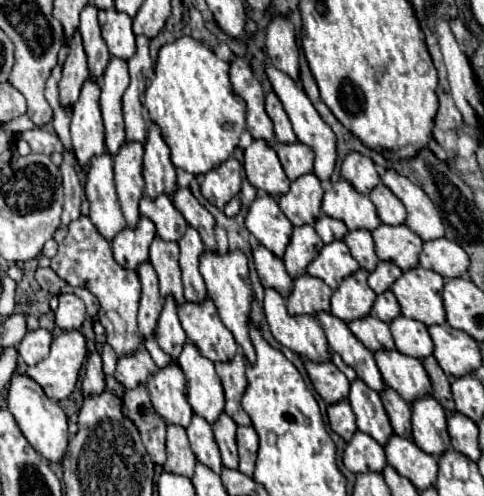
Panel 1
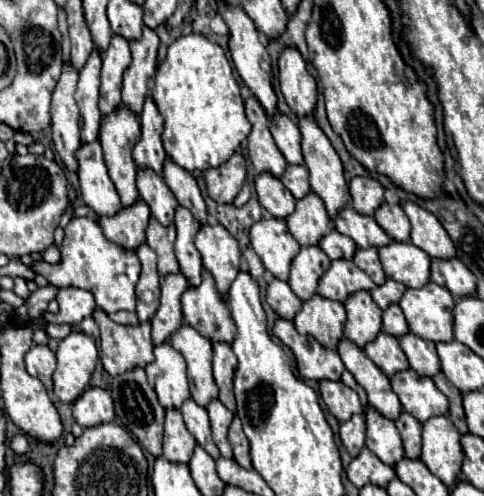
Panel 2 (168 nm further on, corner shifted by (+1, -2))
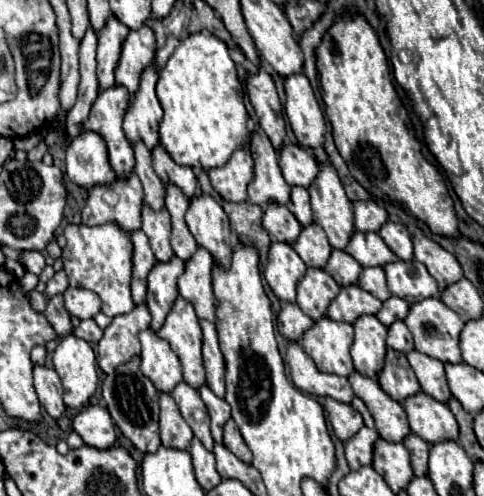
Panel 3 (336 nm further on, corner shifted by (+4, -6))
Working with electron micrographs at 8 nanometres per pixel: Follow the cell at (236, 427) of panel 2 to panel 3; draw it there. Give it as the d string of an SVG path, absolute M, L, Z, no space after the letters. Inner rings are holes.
M232 418L224 424L224 446L228 450L232 450L242 462L246 462L246 464L252 462L252 452L246 446L246 442L244 442L244 438L242 438L242 434L236 428L236 422Z

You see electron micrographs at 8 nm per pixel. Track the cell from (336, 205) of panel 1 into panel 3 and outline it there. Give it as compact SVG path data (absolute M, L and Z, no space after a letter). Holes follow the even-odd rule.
M354 232L346 252L360 264L360 266L384 266L392 260L398 260L396 254L384 244L384 240L376 232Z

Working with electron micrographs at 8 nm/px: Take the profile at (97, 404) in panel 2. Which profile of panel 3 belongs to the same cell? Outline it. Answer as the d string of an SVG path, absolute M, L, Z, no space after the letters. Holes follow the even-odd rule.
M86 406L76 418L74 418L74 430L80 434L86 446L108 450L116 442L116 432L112 418L106 408L102 406Z

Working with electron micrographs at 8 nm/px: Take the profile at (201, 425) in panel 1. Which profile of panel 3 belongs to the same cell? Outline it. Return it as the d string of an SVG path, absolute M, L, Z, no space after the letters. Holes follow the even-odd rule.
M180 382L180 384L176 384L176 388L174 388L170 394L172 394L172 398L176 400L176 404L178 404L184 420L186 420L188 426L192 428L194 436L200 438L200 442L202 442L208 450L212 450L214 440L212 440L210 424L208 424L210 418L208 418L208 410L206 410L204 402L200 400L198 390L192 388L192 386L188 386L188 384L184 384L184 382Z

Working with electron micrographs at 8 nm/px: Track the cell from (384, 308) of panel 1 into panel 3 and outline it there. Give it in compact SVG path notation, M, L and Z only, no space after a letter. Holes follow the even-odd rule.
M396 320L390 328L388 328L388 348L396 350L396 352L402 352L402 354L408 354L414 350L414 340L412 340L412 334L408 332L406 324Z

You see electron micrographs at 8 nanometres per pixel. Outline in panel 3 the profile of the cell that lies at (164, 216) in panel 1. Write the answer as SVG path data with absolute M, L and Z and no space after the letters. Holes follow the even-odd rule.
M138 140L134 144L134 154L136 154L136 166L134 172L138 174L142 188L144 188L144 202L152 208L152 210L160 210L164 208L164 184L158 178L158 174L152 168L152 154L146 148L146 144L142 140Z

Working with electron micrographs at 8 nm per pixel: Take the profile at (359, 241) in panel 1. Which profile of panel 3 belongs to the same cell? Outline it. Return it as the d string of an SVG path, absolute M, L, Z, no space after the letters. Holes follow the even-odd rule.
M364 268L358 284L360 288L364 288L366 292L372 292L372 296L376 296L382 302L388 300L388 296L392 296L386 286L386 276L382 268Z

